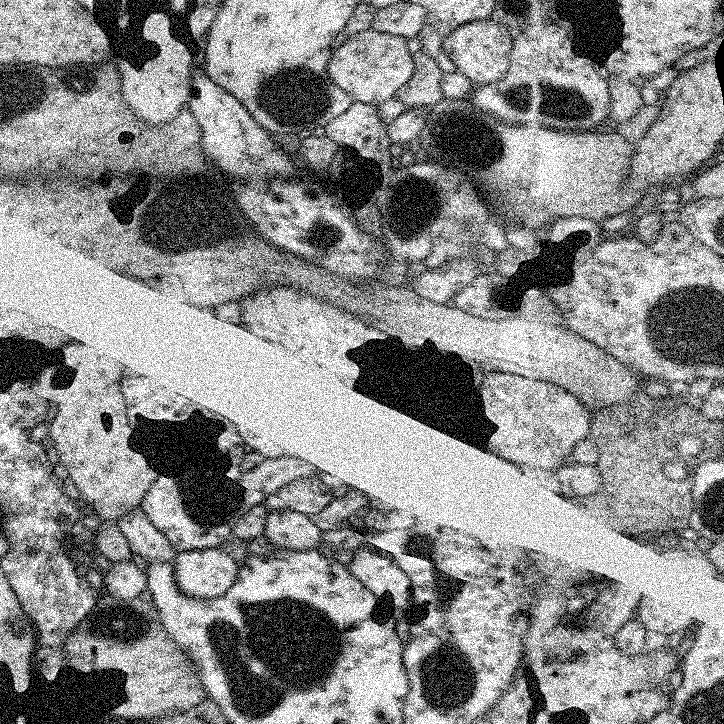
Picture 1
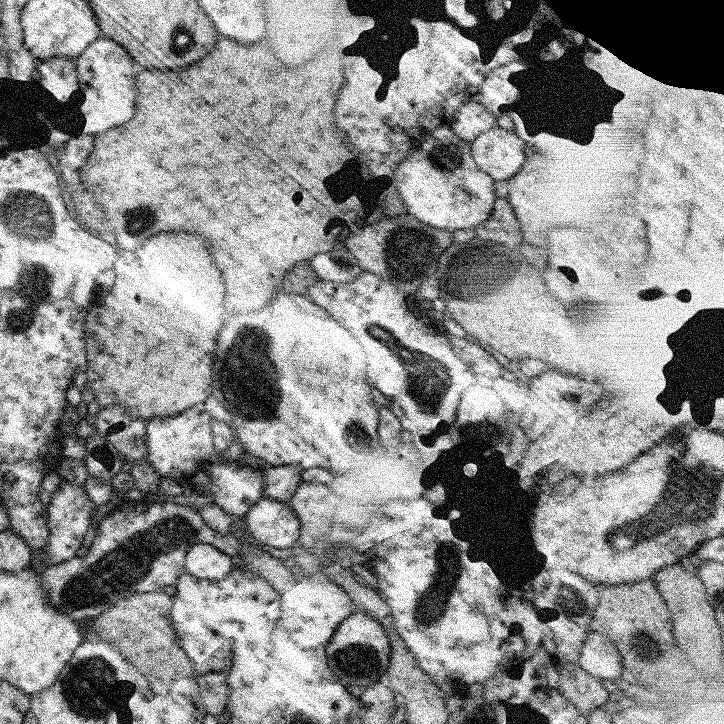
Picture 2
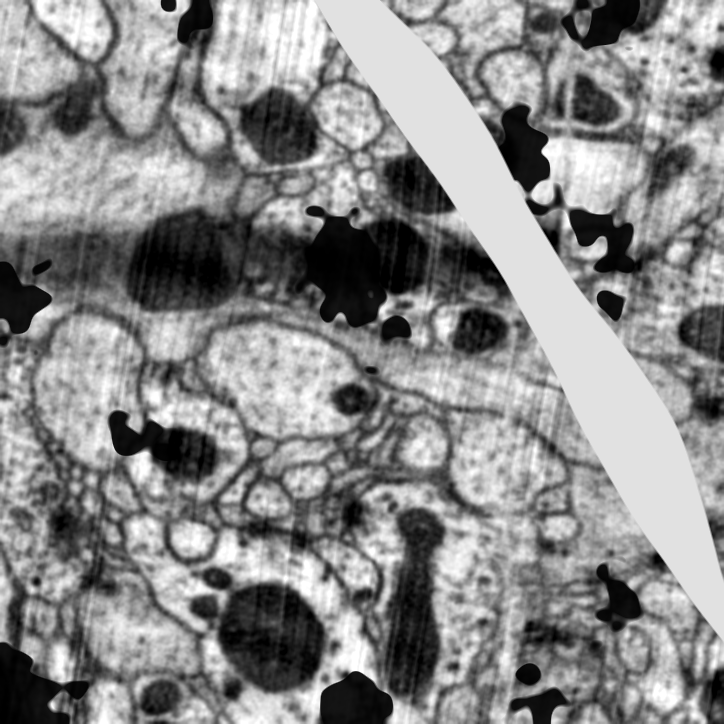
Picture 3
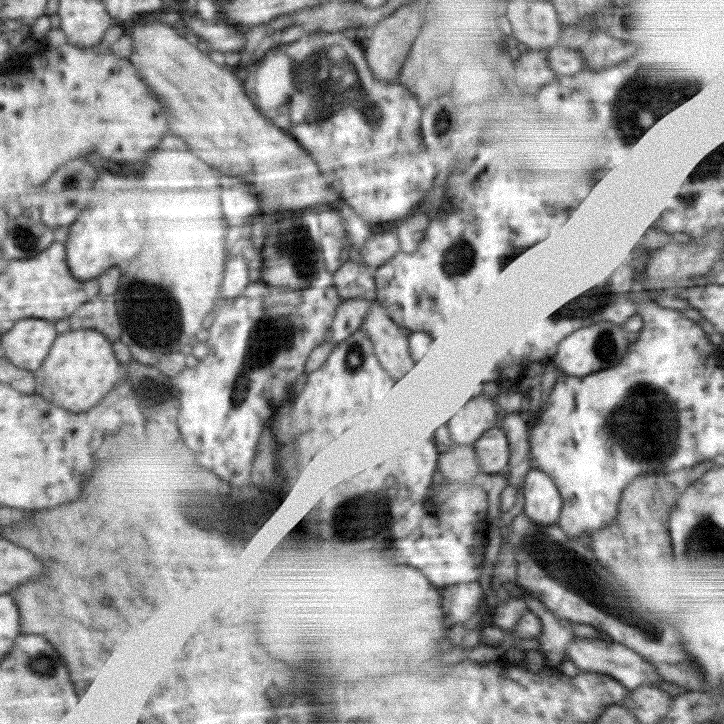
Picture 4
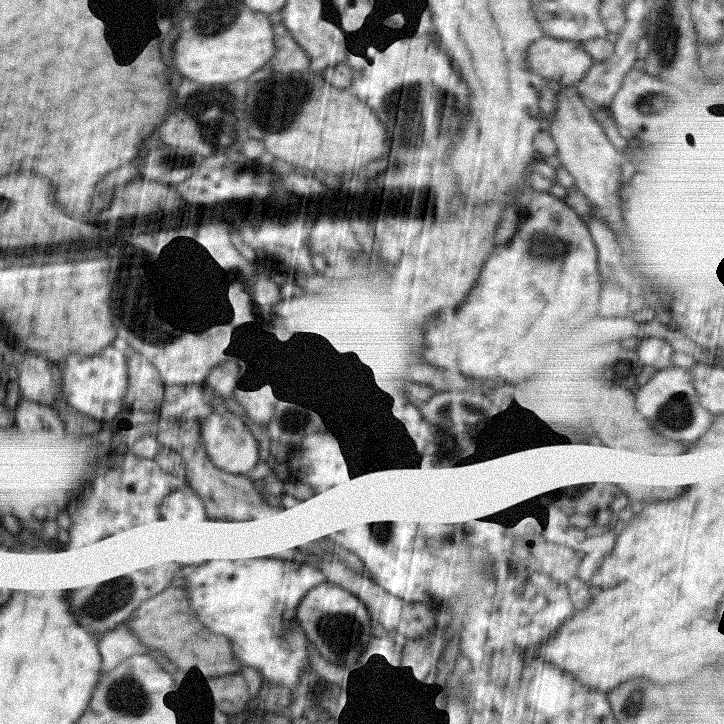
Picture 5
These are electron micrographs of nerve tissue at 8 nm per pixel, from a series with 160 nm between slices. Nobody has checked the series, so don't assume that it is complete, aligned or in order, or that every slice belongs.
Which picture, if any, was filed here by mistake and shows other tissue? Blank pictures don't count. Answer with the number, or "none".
none

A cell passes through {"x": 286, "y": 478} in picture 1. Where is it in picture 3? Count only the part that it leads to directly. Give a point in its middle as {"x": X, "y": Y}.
{"x": 293, "y": 452}

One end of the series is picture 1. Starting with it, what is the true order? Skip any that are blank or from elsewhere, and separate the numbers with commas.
1, 3, 4, 2, 5

